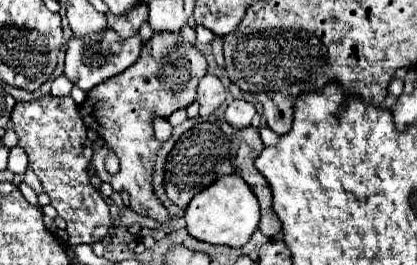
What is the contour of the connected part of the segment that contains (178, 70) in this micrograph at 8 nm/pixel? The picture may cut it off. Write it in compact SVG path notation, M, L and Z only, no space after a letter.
M158 32L148 42L144 42L140 58L130 68L94 86L90 92L86 92L86 100L78 106L86 128L96 132L98 138L104 140L104 144L110 144L110 148L120 160L120 172L108 174L104 168L108 148L94 148L90 176L100 176L100 180L108 182L116 192L128 192L130 208L142 216L154 218L162 226L168 226L172 216L162 206L152 188L154 162L162 146L154 138L152 120L154 116L168 118L172 112L190 106L196 100L196 86L206 74L206 68L206 60L196 48L196 44L186 42L182 34Z

